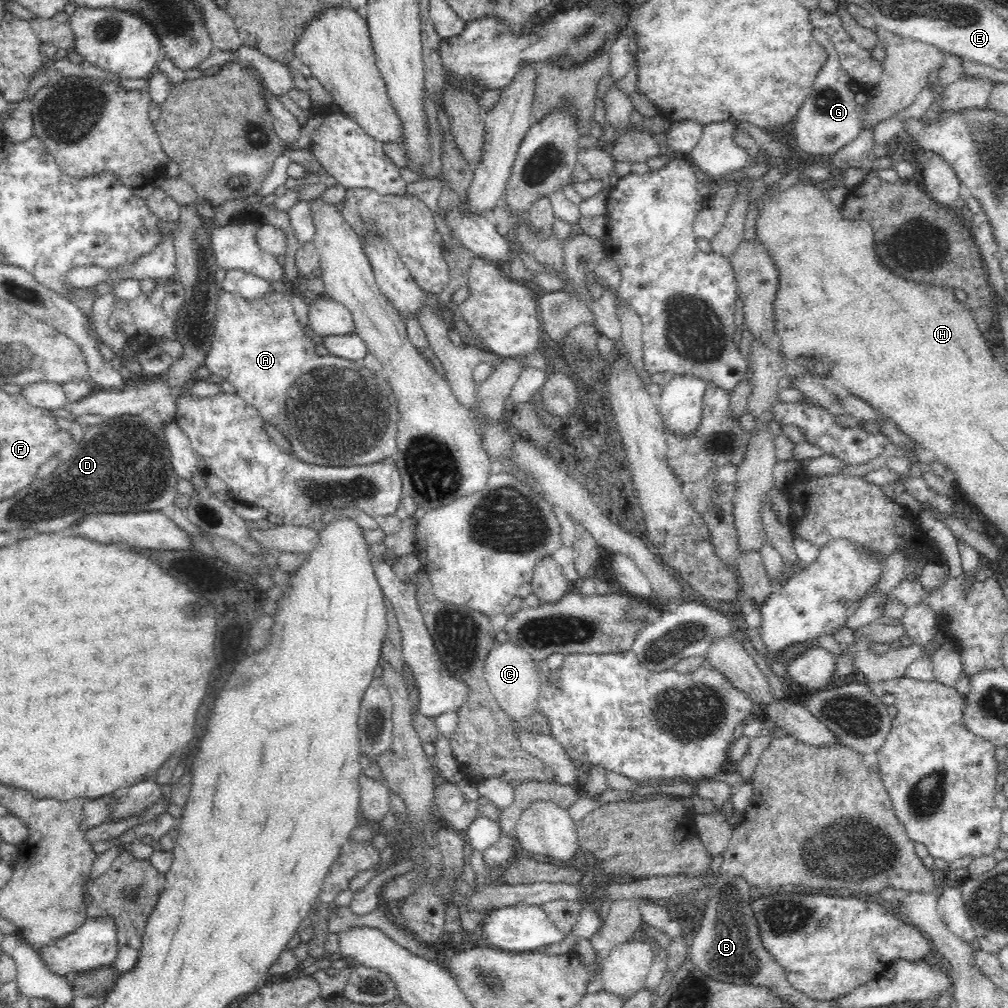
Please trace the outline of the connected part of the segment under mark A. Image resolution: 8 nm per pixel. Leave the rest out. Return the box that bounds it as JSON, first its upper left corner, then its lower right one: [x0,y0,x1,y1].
[205,290,399,466]

